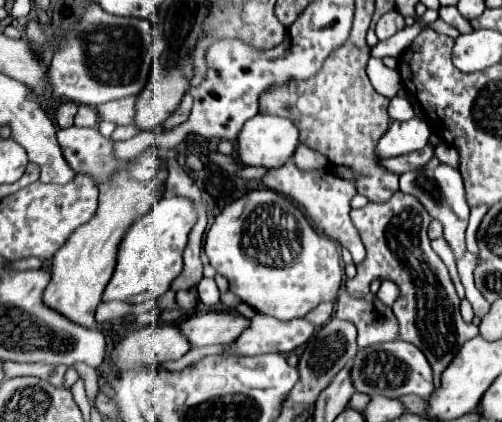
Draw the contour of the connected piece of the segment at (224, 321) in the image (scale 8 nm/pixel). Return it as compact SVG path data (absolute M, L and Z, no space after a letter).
M209 311L196 313L179 323L179 331L191 349L235 341L235 335L247 327L247 319L236 312Z

